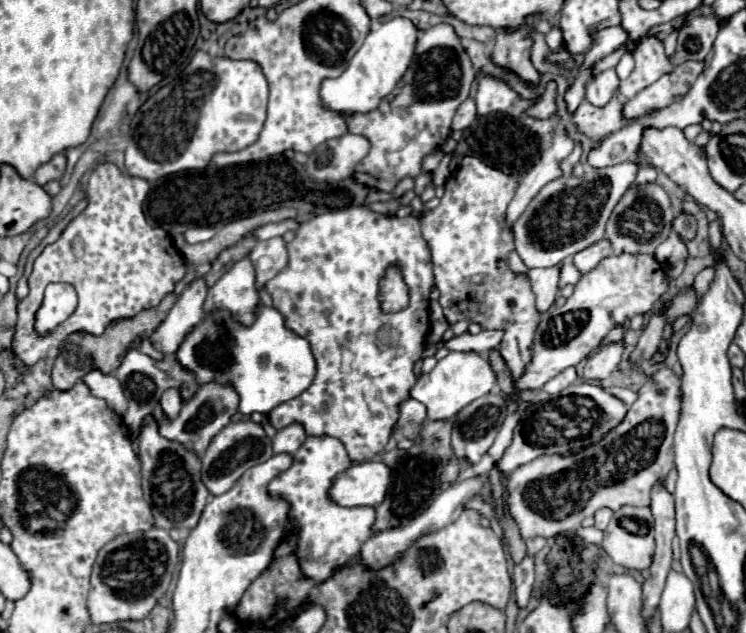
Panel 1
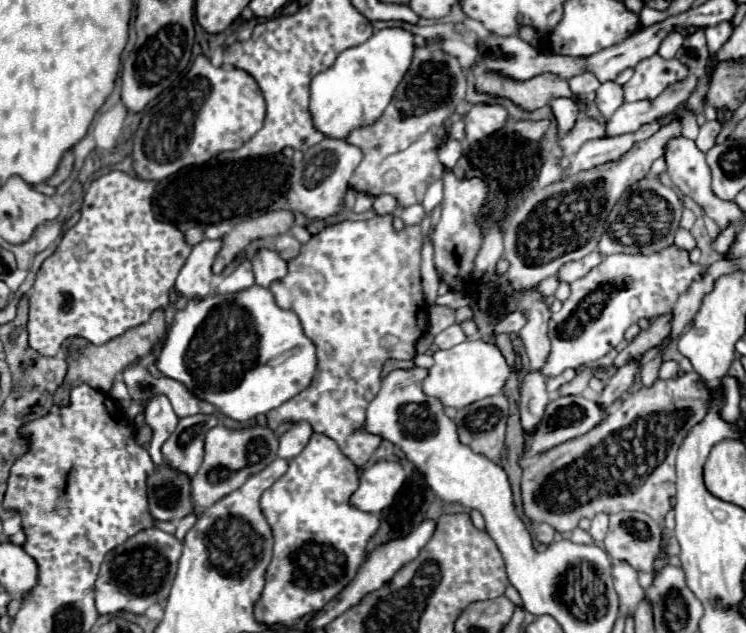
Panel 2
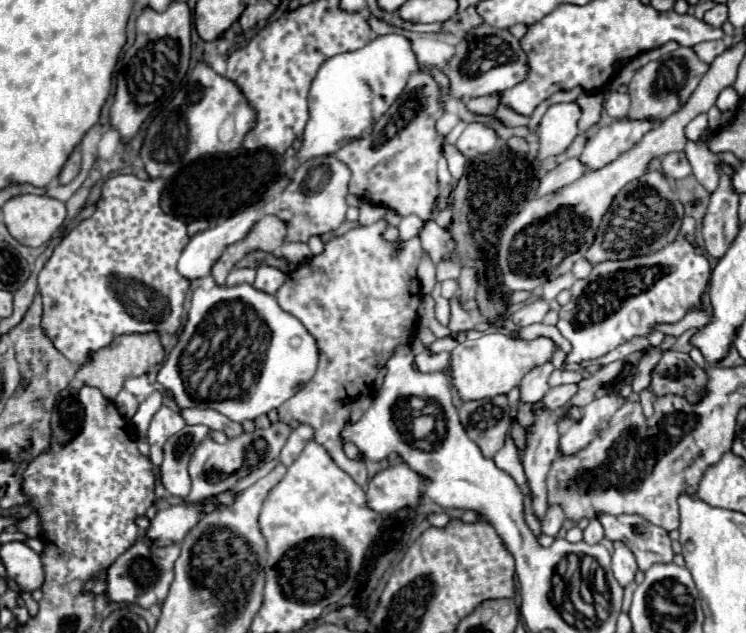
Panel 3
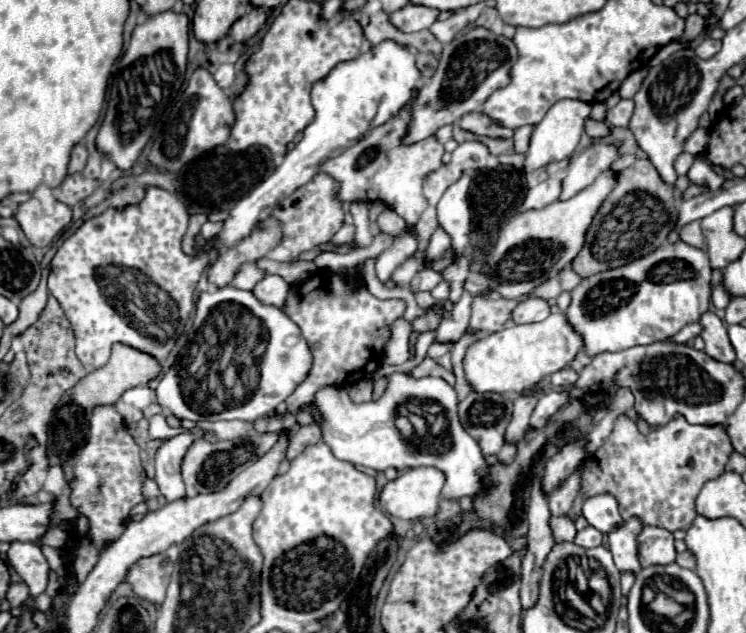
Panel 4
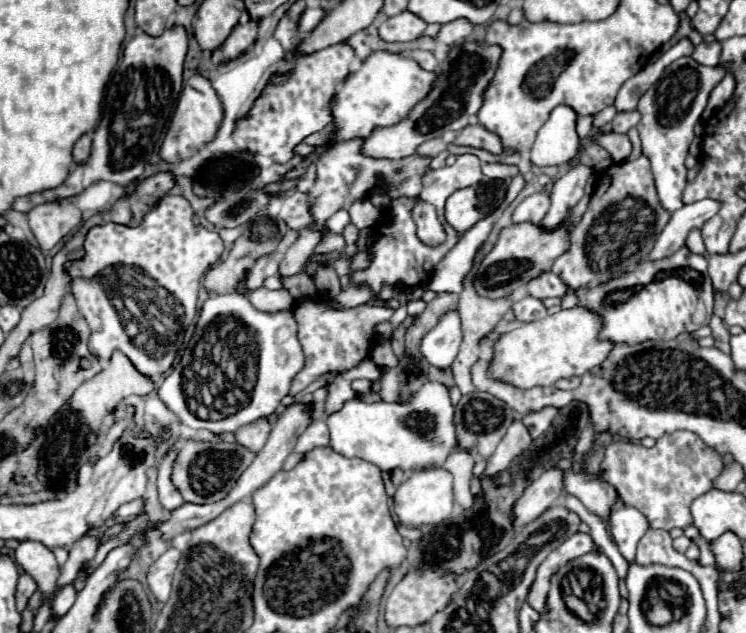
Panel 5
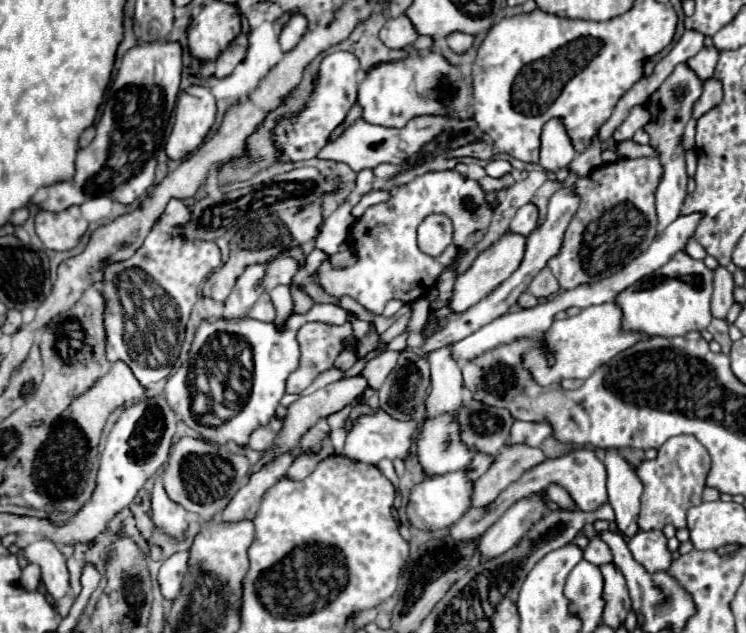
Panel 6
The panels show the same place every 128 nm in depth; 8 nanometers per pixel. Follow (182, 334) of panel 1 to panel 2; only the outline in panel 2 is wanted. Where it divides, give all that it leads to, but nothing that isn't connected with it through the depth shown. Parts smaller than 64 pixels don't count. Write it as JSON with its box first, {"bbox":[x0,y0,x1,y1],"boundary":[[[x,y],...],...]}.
{"bbox":[176,240,220,298],"boundary":[[[202,240],[196,244],[176,278],[176,290],[184,298],[204,298],[212,294],[212,262],[220,250],[218,240]]]}

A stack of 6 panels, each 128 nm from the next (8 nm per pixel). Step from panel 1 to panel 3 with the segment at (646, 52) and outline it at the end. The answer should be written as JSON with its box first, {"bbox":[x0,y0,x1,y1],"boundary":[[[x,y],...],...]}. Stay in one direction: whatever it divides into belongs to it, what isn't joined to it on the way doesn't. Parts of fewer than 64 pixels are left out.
{"bbox":[628,46,708,122],"boundary":[[[680,46],[678,50],[648,62],[646,66],[642,66],[630,80],[628,84],[628,94],[630,94],[630,118],[654,118],[656,122],[662,122],[664,118],[668,118],[672,112],[680,110],[688,98],[692,96],[692,92],[696,90],[702,74],[708,70],[708,64],[704,64],[692,48],[684,48]]]}

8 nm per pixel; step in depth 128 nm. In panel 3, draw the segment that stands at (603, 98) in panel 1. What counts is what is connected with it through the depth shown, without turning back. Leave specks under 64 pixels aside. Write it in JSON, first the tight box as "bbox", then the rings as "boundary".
{"bbox":[604,92,630,118],"boundary":[[[610,92],[606,102],[604,102],[604,110],[608,112],[610,118],[624,118],[624,116],[628,116],[630,96],[622,94],[622,92]]]}

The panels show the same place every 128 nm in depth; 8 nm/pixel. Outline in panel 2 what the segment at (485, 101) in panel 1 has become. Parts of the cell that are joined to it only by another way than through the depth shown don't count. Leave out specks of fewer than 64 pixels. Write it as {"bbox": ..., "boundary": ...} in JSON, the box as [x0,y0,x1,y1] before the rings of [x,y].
{"bbox":[466,104,506,144],"boundary":[[[474,104],[466,114],[466,144],[474,144],[492,132],[500,130],[506,122],[506,108],[500,104]]]}

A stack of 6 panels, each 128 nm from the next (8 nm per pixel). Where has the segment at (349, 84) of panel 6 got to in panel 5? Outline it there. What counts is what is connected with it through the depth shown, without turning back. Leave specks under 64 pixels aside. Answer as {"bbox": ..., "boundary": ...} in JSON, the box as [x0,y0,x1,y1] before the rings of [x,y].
{"bbox":[232,14,354,164],"boundary":[[[288,14],[278,22],[276,30],[274,30],[274,38],[282,44],[284,48],[284,58],[288,62],[292,62],[292,70],[286,74],[272,74],[266,88],[262,90],[262,94],[254,100],[252,108],[248,110],[246,116],[242,116],[240,120],[236,120],[234,130],[232,130],[232,138],[238,144],[240,150],[250,150],[250,152],[258,152],[264,156],[270,156],[274,162],[284,164],[294,156],[294,146],[300,144],[308,134],[320,132],[322,128],[326,128],[332,122],[332,112],[330,112],[330,98],[336,94],[336,86],[342,84],[346,80],[346,76],[350,74],[352,62],[354,62],[354,50],[352,46],[348,46],[346,42],[328,46],[320,52],[312,52],[312,54],[300,54],[298,52],[298,20],[288,18]]]}

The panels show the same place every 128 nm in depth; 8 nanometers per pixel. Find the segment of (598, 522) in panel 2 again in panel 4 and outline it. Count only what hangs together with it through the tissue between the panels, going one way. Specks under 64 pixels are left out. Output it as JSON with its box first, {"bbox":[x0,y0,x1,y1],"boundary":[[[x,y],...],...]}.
{"bbox":[574,526,602,548],"boundary":[[[588,526],[584,528],[582,532],[578,532],[574,544],[578,546],[584,546],[584,548],[592,548],[592,546],[600,546],[602,544],[602,532],[596,530],[594,526]]]}

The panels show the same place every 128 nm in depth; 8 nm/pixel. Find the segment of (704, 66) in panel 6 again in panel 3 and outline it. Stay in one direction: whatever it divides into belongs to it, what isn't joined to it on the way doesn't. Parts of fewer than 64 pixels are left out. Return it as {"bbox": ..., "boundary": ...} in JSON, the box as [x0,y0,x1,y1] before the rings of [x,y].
{"bbox":[692,40,726,62],"boundary":[[[712,40],[712,42],[700,42],[696,46],[692,46],[692,50],[696,52],[696,56],[702,60],[702,62],[712,62],[720,52],[724,52],[726,48],[726,42],[724,40]]]}

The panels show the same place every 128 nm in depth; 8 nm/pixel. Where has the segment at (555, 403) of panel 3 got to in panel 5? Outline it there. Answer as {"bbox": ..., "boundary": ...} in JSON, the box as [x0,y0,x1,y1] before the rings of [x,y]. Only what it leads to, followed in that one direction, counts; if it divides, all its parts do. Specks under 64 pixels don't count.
{"bbox":[522,408,558,438],"boundary":[[[542,408],[540,412],[528,412],[528,416],[524,416],[522,422],[526,424],[530,436],[538,438],[542,432],[550,428],[556,414],[558,414],[558,408]]]}

